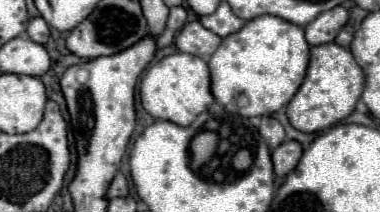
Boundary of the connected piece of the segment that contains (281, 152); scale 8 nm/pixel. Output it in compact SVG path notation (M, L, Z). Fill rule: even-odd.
M285 141L277 149L273 149L273 165L275 165L275 175L285 177L289 171L295 169L295 165L301 159L301 145L297 141Z

